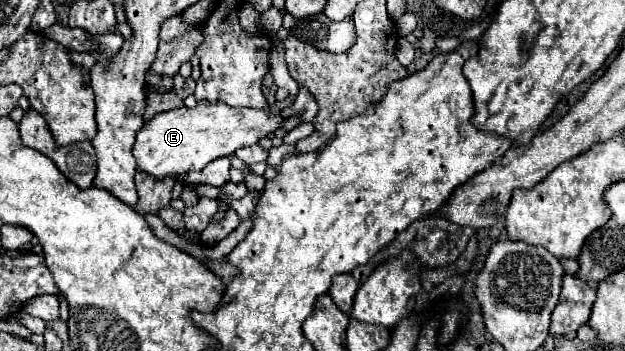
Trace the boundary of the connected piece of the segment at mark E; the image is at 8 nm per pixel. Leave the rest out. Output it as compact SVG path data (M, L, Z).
M199 102L195 108L181 106L157 114L153 120L137 132L133 156L139 170L163 176L179 176L187 170L203 170L209 162L231 156L237 148L253 146L267 134L283 126L283 112L271 112L269 108L231 108L225 102Z

